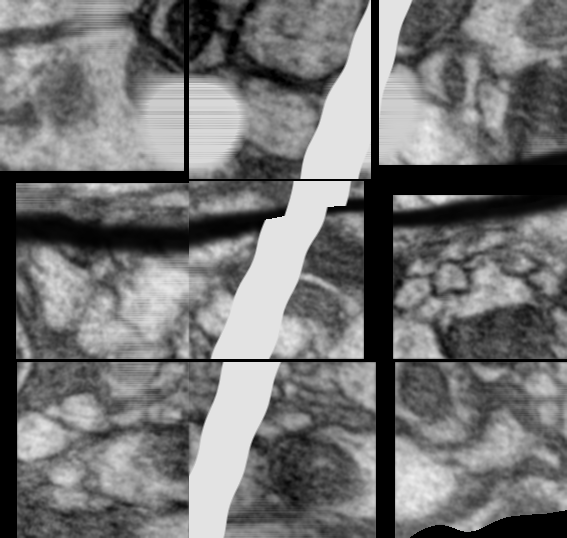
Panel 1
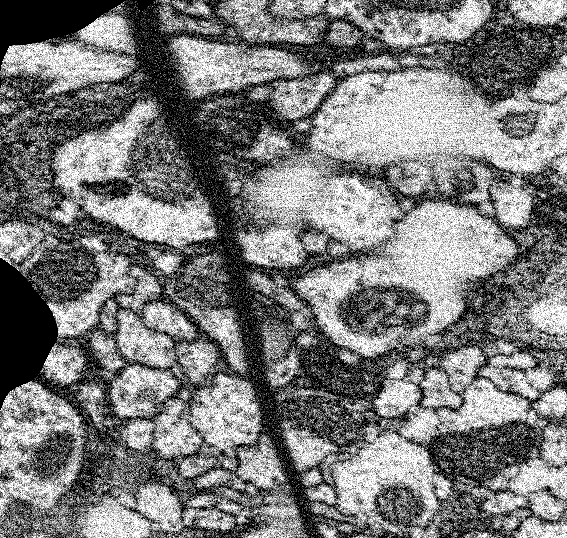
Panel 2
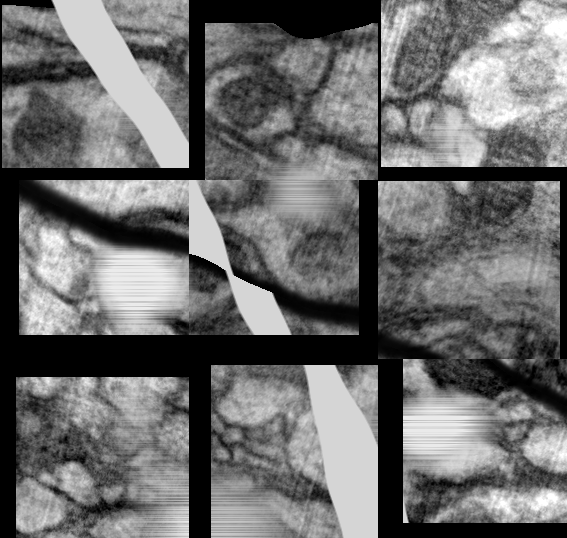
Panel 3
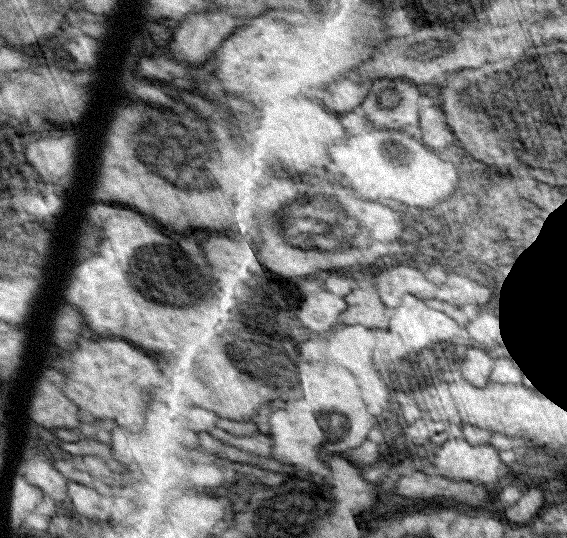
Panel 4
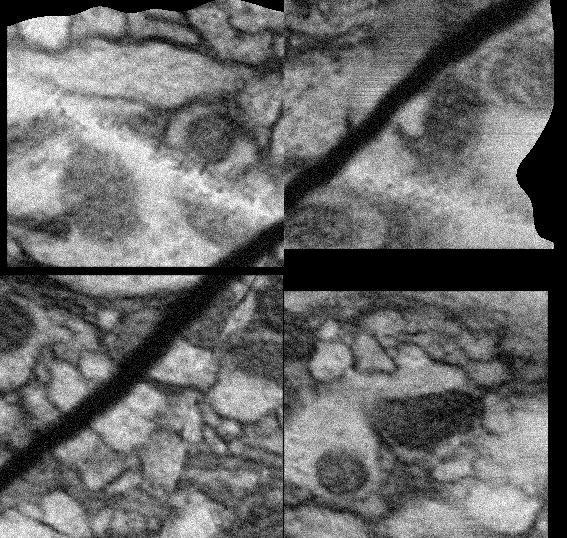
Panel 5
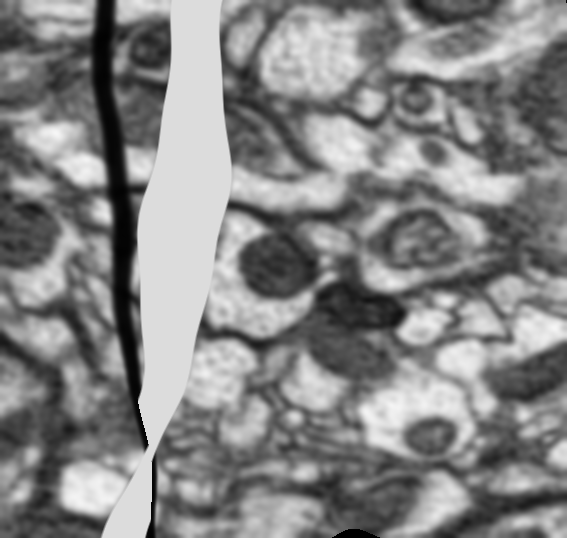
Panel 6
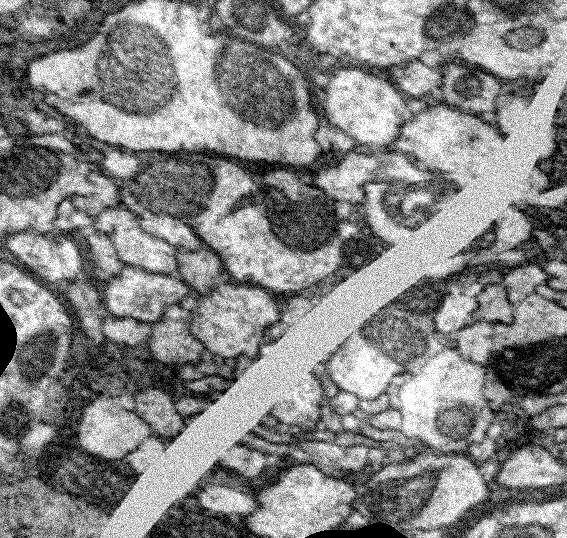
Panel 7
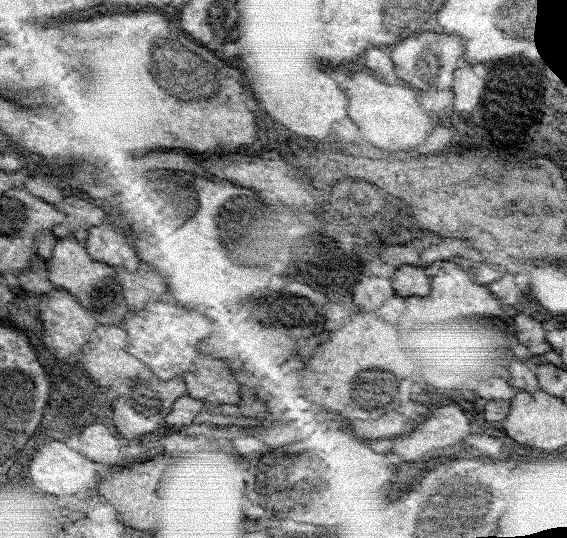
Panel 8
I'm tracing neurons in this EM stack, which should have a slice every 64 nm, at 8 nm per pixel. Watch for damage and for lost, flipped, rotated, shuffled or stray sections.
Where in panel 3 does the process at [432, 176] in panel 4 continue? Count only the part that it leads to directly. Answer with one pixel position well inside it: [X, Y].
[399, 188]

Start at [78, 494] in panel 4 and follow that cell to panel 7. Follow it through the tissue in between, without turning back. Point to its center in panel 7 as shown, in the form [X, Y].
[247, 461]

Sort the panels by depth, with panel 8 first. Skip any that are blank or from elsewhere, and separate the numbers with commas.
8, 1, 3, 5, 2, 7, 6, 4

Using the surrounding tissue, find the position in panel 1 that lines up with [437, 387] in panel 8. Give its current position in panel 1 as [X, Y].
[483, 383]

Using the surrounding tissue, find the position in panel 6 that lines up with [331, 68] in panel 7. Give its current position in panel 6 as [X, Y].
[288, 108]

